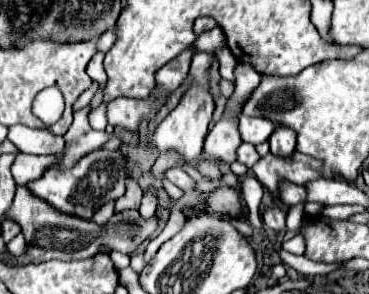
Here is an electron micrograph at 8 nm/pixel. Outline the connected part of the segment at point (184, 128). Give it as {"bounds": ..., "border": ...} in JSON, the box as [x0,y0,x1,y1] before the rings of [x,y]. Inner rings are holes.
{"bounds":[151,52,215,162],"border":[[[197,52],[193,56],[191,72],[189,72],[193,82],[191,82],[189,90],[181,96],[179,104],[169,112],[169,116],[157,126],[155,134],[151,134],[151,144],[159,152],[163,152],[163,150],[177,150],[185,158],[185,162],[193,162],[201,154],[203,140],[207,136],[207,126],[209,126],[211,114],[215,110],[215,102],[213,102],[213,96],[209,92],[209,68],[211,68],[213,60],[215,60],[215,54]]]}

